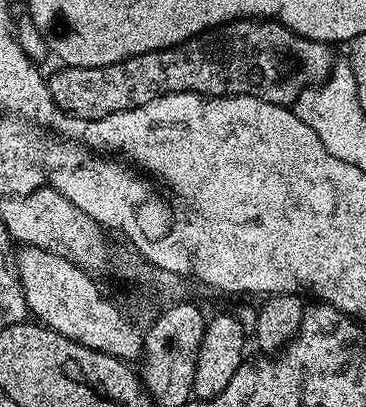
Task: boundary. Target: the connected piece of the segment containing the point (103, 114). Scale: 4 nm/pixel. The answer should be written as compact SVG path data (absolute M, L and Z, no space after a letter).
M234 20L231 24L211 28L208 34L186 40L176 48L140 54L124 62L112 62L108 66L59 67L59 72L49 77L48 83L56 106L68 114L89 120L108 118L108 114L139 108L156 98L177 92L195 92L198 96L251 96L290 106L304 89L315 87L330 77L336 63L334 52L331 45L304 38L274 20Z

